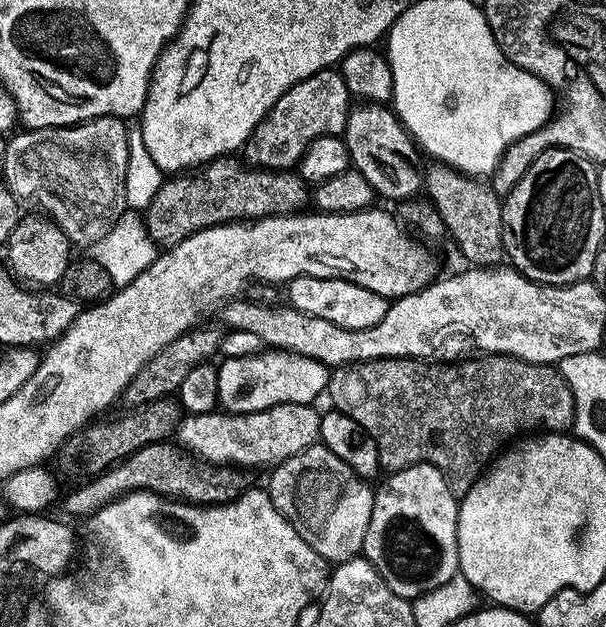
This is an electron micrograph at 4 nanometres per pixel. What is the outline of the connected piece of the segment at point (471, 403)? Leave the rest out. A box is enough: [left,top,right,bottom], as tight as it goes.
[327,355,577,498]

